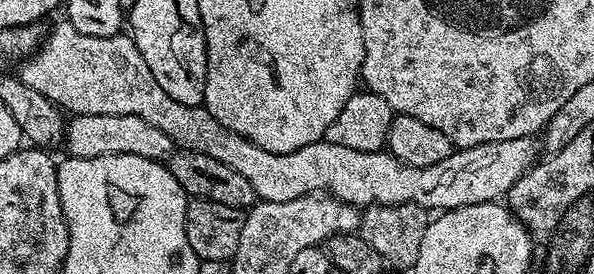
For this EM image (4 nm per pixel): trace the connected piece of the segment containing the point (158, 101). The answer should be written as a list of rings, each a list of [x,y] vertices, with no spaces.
[[[69,22],[61,23],[47,31],[42,47],[33,56],[21,61],[16,75],[24,82],[24,86],[32,86],[32,90],[44,94],[44,98],[57,104],[66,114],[132,114],[136,118],[144,118],[144,122],[152,122],[152,126],[164,130],[164,134],[168,134],[168,138],[172,138],[179,149],[208,154],[208,158],[216,158],[216,162],[232,166],[236,174],[248,178],[248,183],[252,185],[259,201],[292,202],[292,198],[304,198],[313,192],[325,192],[337,200],[359,206],[414,203],[427,210],[449,210],[460,206],[493,204],[505,198],[514,183],[539,159],[537,139],[534,136],[460,148],[451,152],[448,158],[444,158],[444,162],[436,162],[436,166],[408,166],[391,156],[389,151],[351,150],[349,146],[336,146],[325,138],[315,144],[300,146],[300,150],[292,150],[288,154],[272,154],[272,150],[256,146],[256,142],[228,130],[228,126],[220,126],[220,122],[212,118],[205,106],[184,106],[176,102],[176,98],[168,98],[168,94],[160,90],[160,82],[152,78],[148,62],[144,62],[140,50],[129,35],[92,38],[88,34],[80,34],[80,30],[76,30],[76,26]]]

